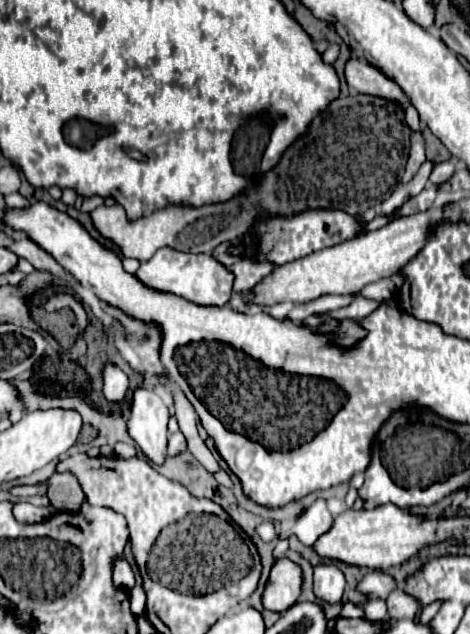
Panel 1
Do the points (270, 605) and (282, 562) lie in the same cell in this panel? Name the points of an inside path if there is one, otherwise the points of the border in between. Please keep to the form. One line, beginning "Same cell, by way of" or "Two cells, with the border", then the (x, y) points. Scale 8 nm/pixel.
Same cell, by way of (281, 585)

